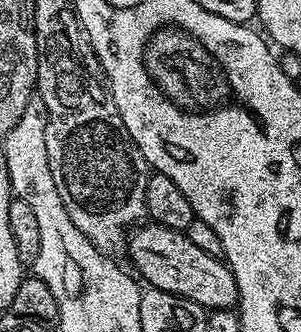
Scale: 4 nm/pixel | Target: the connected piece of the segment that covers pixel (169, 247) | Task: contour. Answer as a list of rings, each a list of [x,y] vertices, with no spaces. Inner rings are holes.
[[[144,222],[127,233],[126,246],[126,256],[136,263],[135,271],[147,287],[166,290],[202,305],[205,310],[237,307],[238,286],[227,263],[219,256],[205,254],[184,232],[155,222]]]

